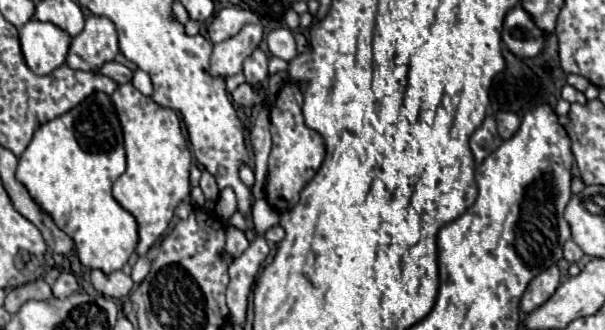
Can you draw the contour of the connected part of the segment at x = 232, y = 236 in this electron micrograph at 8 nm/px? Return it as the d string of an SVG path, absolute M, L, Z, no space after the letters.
M228 226L225 250L227 250L232 258L238 258L246 248L248 248L248 240L246 240L244 232L233 226Z

